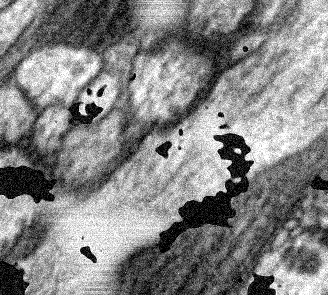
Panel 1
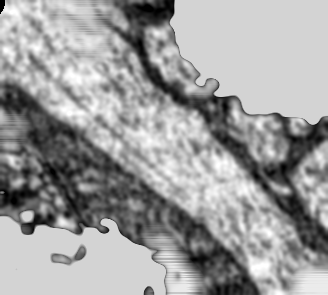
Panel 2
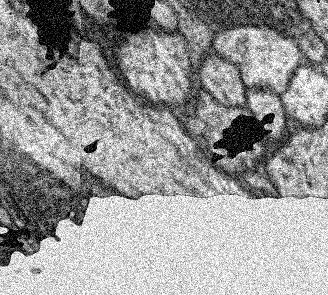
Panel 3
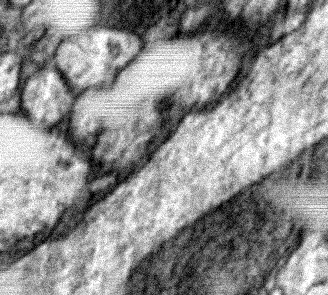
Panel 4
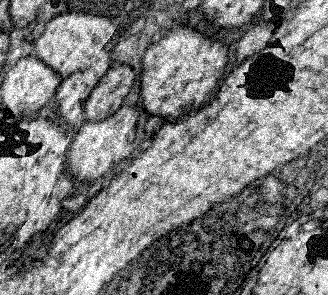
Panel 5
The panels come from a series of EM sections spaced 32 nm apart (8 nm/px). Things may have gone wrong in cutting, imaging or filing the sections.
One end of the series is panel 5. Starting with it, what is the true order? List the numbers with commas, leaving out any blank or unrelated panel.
5, 2, 1, 4, 3

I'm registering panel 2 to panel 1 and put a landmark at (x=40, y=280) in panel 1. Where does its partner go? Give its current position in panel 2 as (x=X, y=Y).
(x=295, y=269)

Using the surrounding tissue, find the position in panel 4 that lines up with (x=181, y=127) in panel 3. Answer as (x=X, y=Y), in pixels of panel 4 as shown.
(x=173, y=133)

